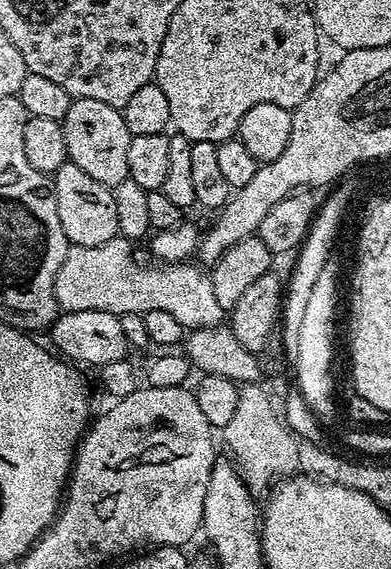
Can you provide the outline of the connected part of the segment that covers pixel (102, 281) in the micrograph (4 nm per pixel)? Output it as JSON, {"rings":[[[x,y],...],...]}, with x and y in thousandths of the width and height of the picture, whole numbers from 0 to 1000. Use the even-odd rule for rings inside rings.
{"rings":[[[299,418],[271,425],[261,432],[199,432],[182,431],[159,460],[159,467],[143,483],[146,508],[164,506],[235,506],[233,540],[263,541],[269,545],[376,545],[381,541],[425,541],[445,545],[455,566],[473,580],[494,576],[550,576],[575,561],[578,545],[558,538],[558,524],[547,524],[547,503],[540,483],[509,478],[491,460],[463,460],[458,464],[412,462],[409,471],[376,471],[368,464],[348,459],[338,445],[340,424]]]}

